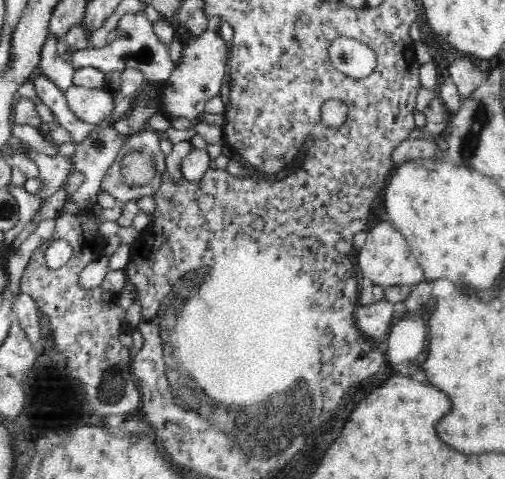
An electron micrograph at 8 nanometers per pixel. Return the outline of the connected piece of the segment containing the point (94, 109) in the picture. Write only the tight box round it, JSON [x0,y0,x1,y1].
[63,84,116,125]

